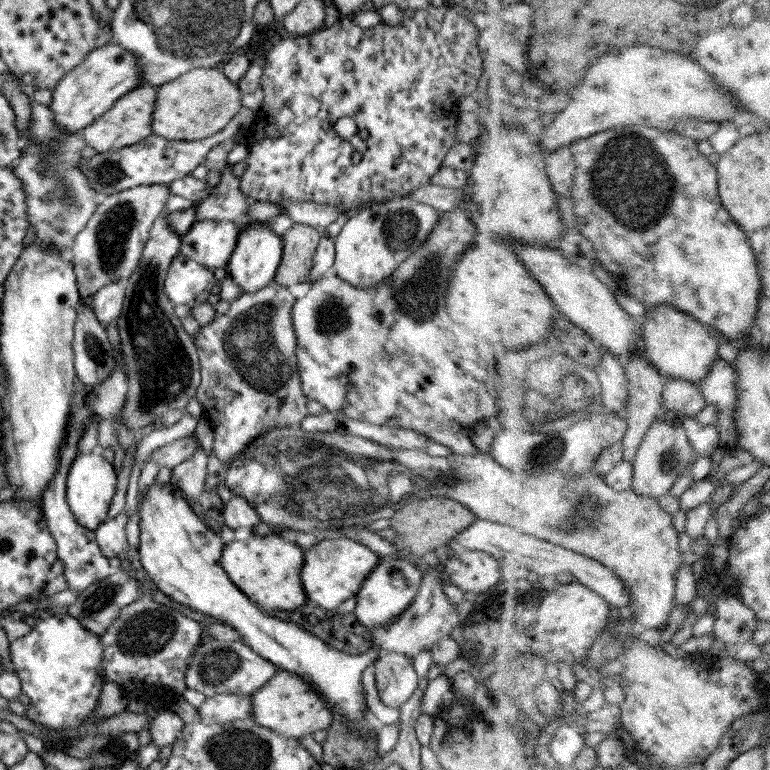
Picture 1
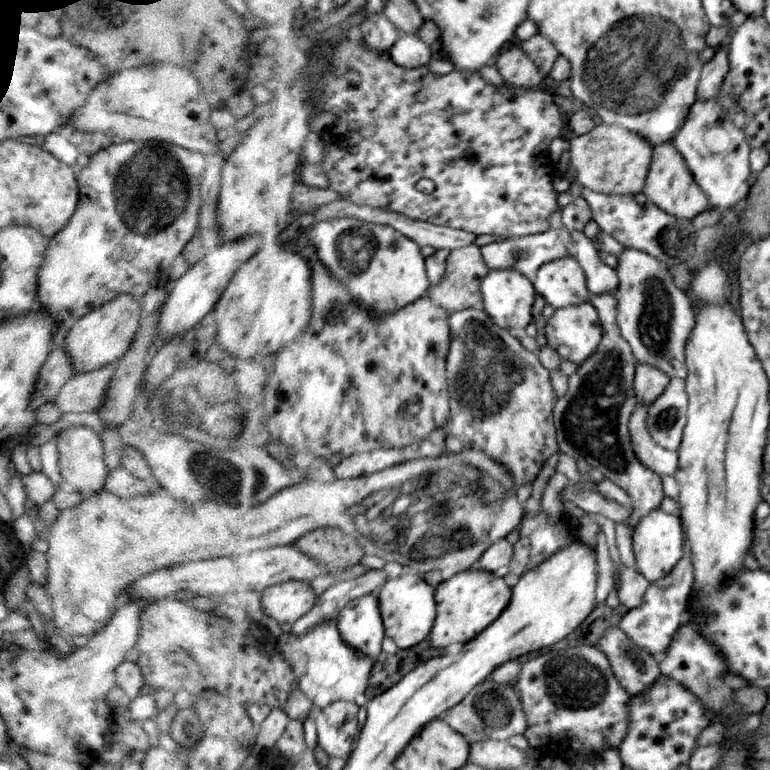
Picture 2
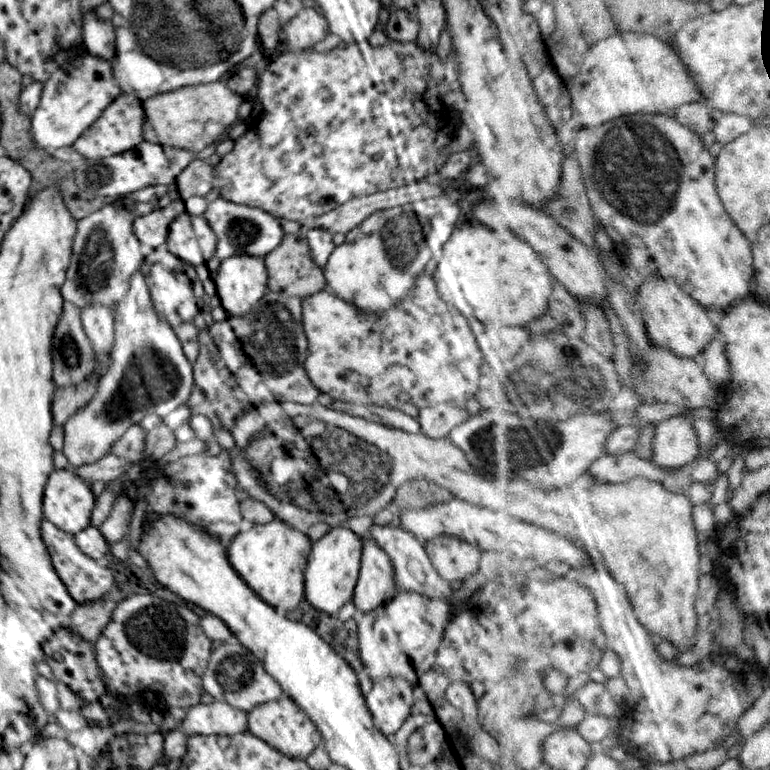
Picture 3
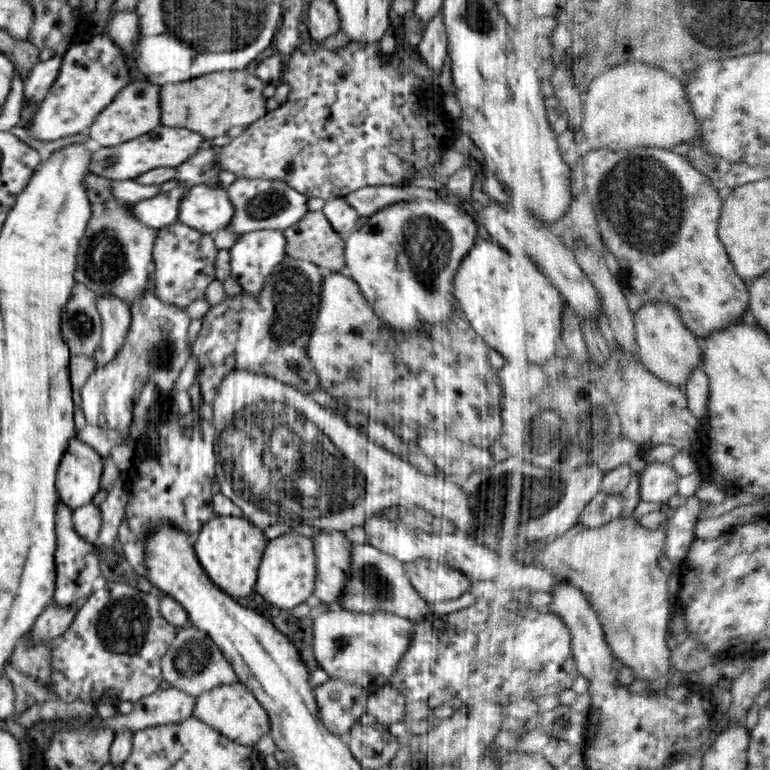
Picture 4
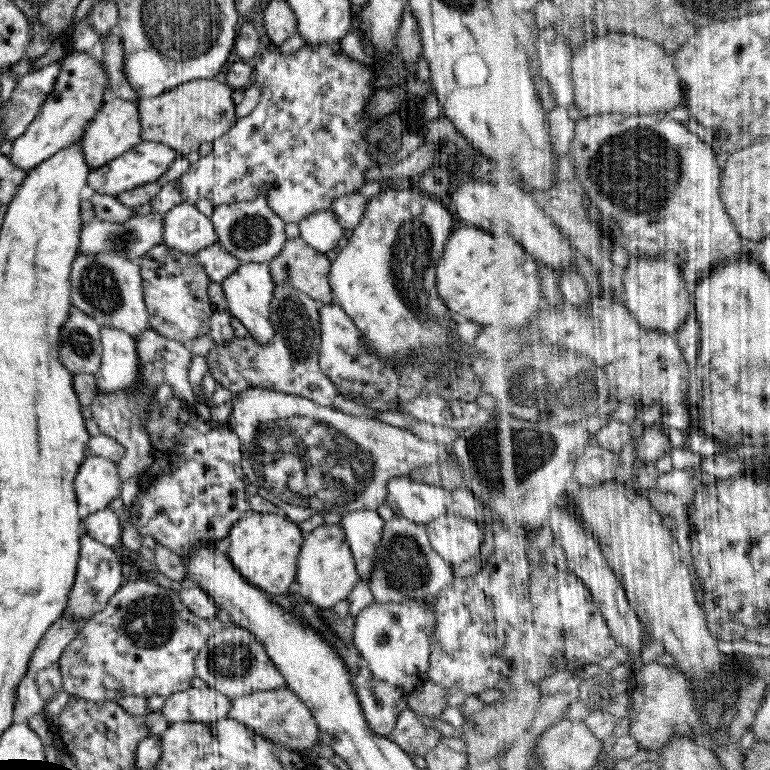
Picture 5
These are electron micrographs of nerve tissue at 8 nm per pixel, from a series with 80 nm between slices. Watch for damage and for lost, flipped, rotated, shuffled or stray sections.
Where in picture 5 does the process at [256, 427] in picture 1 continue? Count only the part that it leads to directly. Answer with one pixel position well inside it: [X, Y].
[289, 366]

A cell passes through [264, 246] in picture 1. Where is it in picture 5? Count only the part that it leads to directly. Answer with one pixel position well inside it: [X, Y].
[249, 292]

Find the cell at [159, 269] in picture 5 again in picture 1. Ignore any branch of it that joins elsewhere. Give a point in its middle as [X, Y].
[186, 283]

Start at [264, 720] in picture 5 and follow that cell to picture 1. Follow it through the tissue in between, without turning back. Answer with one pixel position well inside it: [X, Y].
[287, 705]

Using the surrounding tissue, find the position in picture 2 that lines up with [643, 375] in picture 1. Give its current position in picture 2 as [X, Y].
[121, 377]

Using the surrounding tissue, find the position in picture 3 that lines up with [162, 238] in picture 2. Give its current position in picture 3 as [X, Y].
[623, 226]

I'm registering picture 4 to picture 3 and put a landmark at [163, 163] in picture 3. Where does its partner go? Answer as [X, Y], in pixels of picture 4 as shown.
[183, 146]

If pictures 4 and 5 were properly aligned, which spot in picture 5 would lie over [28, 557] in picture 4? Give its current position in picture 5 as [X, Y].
[50, 562]

